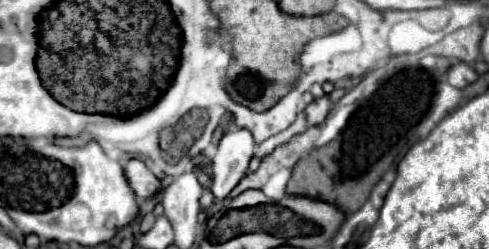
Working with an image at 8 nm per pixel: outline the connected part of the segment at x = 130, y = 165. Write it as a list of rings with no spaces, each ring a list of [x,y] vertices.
[[[131,158],[125,166],[125,178],[131,186],[131,190],[135,192],[135,196],[139,198],[151,198],[157,190],[159,190],[159,180],[157,176],[137,158]]]

